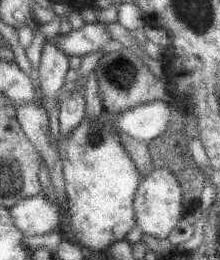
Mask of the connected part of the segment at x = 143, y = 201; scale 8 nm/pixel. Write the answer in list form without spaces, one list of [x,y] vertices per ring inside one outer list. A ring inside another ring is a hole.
[[[167,168],[153,170],[142,179],[136,194],[136,224],[142,232],[157,239],[168,238],[169,233],[173,231],[185,214],[182,202],[182,186]]]

